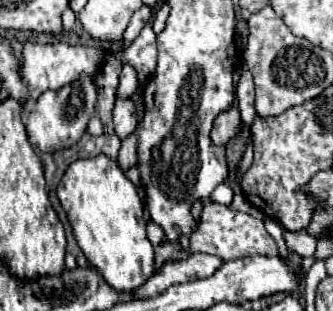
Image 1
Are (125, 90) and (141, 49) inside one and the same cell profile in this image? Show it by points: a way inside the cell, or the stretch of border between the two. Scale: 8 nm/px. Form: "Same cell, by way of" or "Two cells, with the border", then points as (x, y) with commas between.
Two cells, with the border (124, 62), (131, 64), (137, 70), (139, 86)

